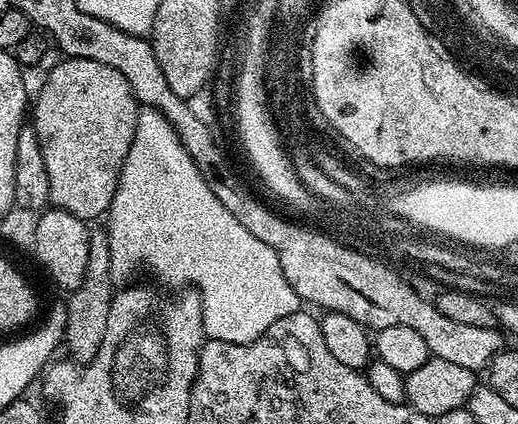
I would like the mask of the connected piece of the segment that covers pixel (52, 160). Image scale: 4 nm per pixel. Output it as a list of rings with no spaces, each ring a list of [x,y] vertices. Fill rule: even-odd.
[[[62,58],[46,76],[38,97],[32,100],[32,127],[44,154],[44,166],[48,166],[48,190],[50,204],[76,218],[87,222],[105,217],[116,194],[120,170],[132,138],[136,134],[140,105],[128,86],[128,78],[104,62],[92,62],[88,58]]]

